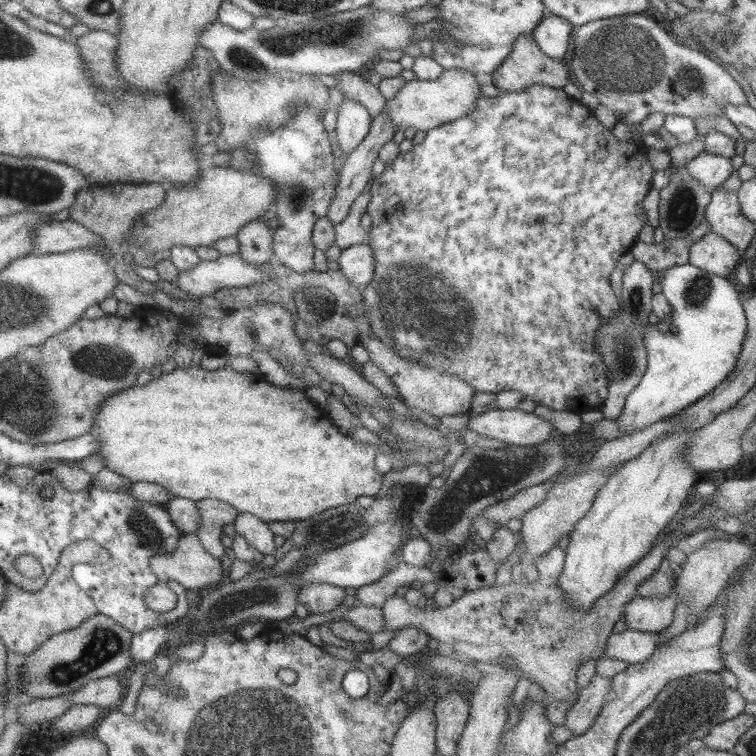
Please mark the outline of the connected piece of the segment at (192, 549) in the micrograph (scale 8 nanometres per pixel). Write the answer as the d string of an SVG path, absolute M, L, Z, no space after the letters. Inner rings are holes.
M195 533L182 534L178 538L177 544L174 545L173 552L158 553L157 556L151 556L149 567L159 581L173 580L189 591L200 590L204 592L205 588L211 590L217 587L223 578L221 560L211 556L203 549L203 545L199 543L199 537Z

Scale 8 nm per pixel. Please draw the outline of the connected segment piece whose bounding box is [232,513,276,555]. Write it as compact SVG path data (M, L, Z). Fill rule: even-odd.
M238 513L233 520L234 532L241 535L257 552L263 555L272 554L276 548L273 542L274 534L266 522L249 513Z

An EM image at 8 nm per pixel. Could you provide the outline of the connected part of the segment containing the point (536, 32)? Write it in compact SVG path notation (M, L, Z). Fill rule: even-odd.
M546 14L537 22L530 36L545 56L560 60L569 46L571 26L569 21L561 17Z

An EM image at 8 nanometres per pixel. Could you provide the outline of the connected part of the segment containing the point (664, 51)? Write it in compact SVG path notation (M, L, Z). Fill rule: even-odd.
M629 13L627 15L613 16L606 19L589 20L587 24L581 24L578 28L573 30L573 57L572 60L567 62L569 71L574 73L575 80L582 91L590 92L598 101L598 104L604 105L607 109L611 110L616 119L621 123L627 123L627 125L640 124L649 114L657 113L663 116L673 114L676 116L685 116L691 119L700 117L701 119L708 117L719 117L722 115L722 107L724 105L745 105L747 100L745 92L741 89L741 86L723 69L721 64L713 61L705 53L701 53L698 50L691 50L681 42L675 40L675 38L667 32L663 22L659 18L651 18L644 13Z

